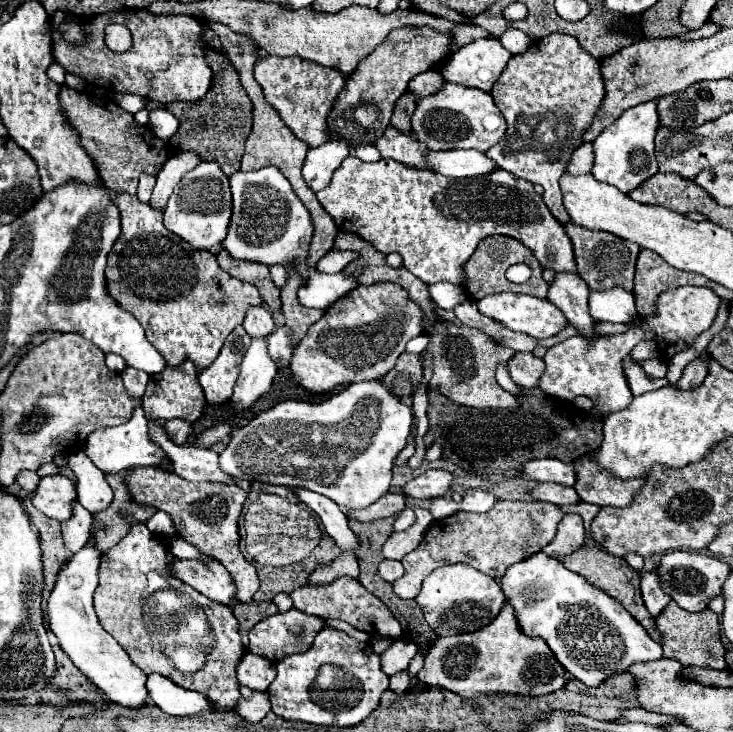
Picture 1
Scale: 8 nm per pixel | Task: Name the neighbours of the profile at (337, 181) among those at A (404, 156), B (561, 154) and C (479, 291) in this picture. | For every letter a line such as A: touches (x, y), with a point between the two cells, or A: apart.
A: touches (404, 164)
B: touches (551, 213)
C: touches (502, 235)

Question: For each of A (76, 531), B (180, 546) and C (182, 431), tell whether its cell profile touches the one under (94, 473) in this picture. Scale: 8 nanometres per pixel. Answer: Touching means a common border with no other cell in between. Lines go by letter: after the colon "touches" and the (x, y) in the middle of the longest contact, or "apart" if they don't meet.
A: touches (85, 507)
B: apart
C: apart

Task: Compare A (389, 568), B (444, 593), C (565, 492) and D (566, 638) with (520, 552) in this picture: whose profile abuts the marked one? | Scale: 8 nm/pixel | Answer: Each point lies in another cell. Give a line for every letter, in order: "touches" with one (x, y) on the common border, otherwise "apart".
A: touches (402, 574)
B: touches (455, 563)
C: touches (548, 501)
D: touches (519, 561)

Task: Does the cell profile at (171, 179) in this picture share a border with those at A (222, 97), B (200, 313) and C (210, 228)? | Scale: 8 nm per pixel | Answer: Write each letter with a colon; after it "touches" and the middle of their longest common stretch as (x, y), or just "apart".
A: touches (189, 151)
B: touches (155, 208)
C: touches (178, 183)

